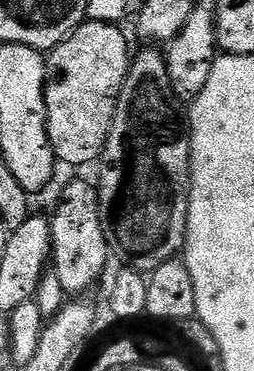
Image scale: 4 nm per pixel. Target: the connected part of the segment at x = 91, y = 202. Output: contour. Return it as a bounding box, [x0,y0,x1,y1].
[51,182,111,296]

